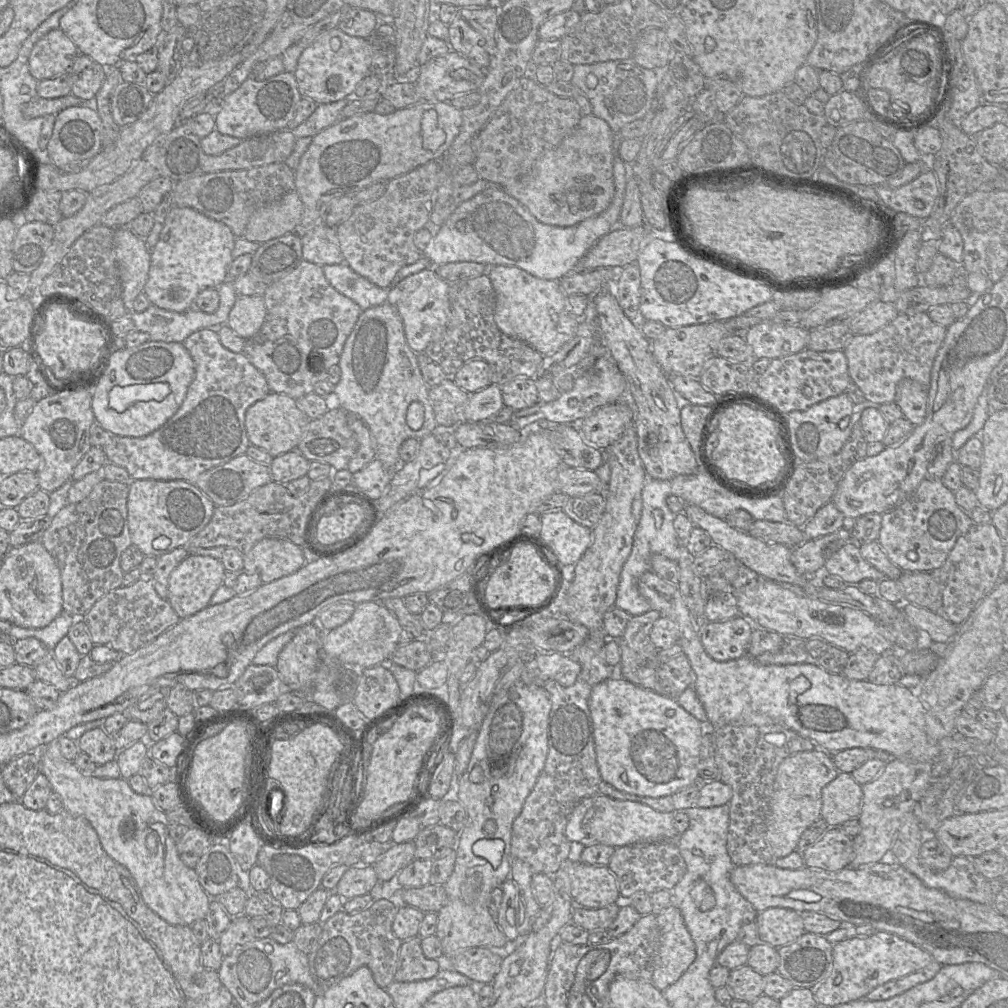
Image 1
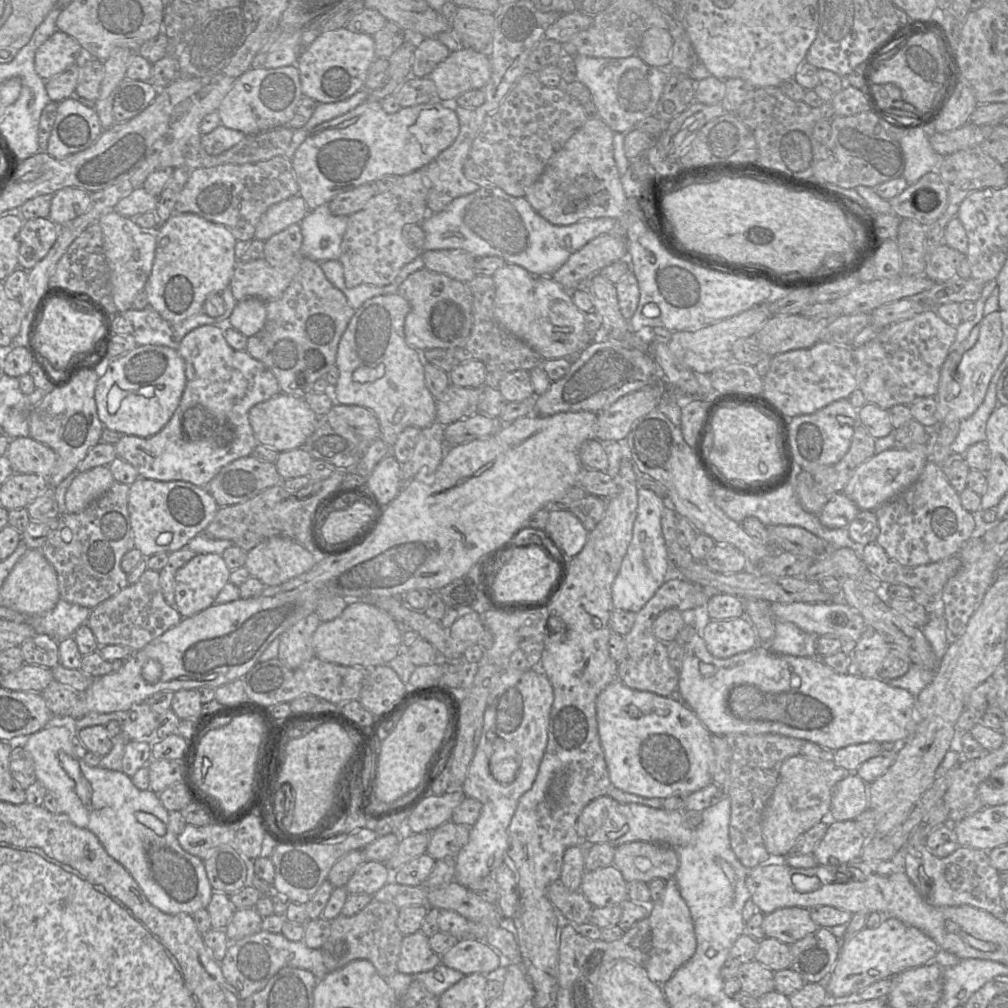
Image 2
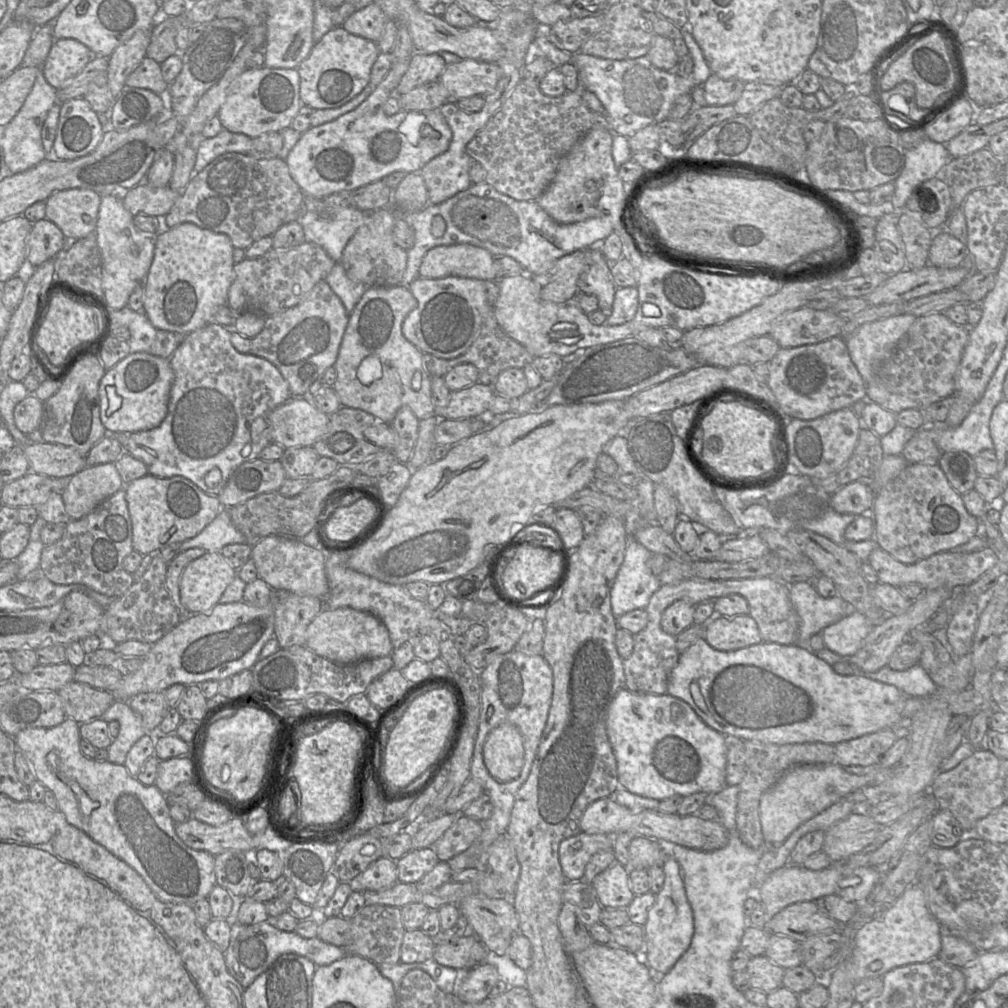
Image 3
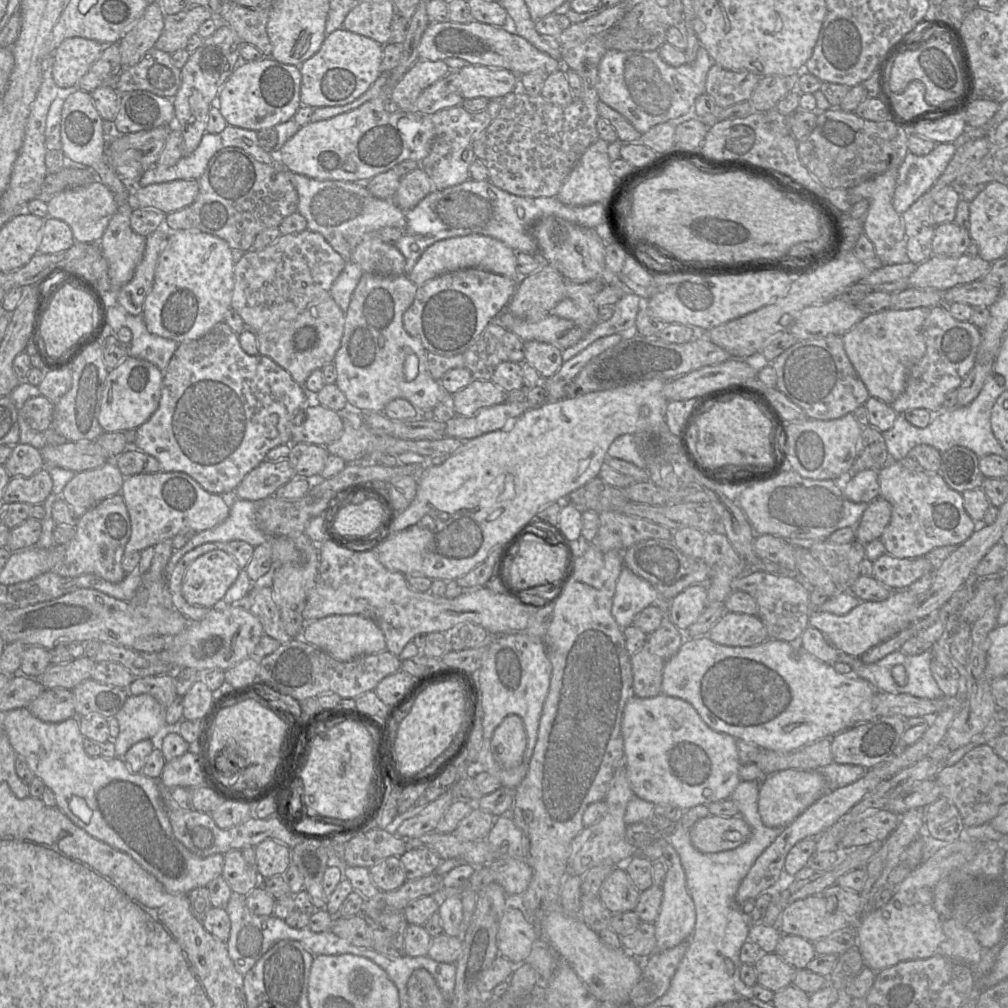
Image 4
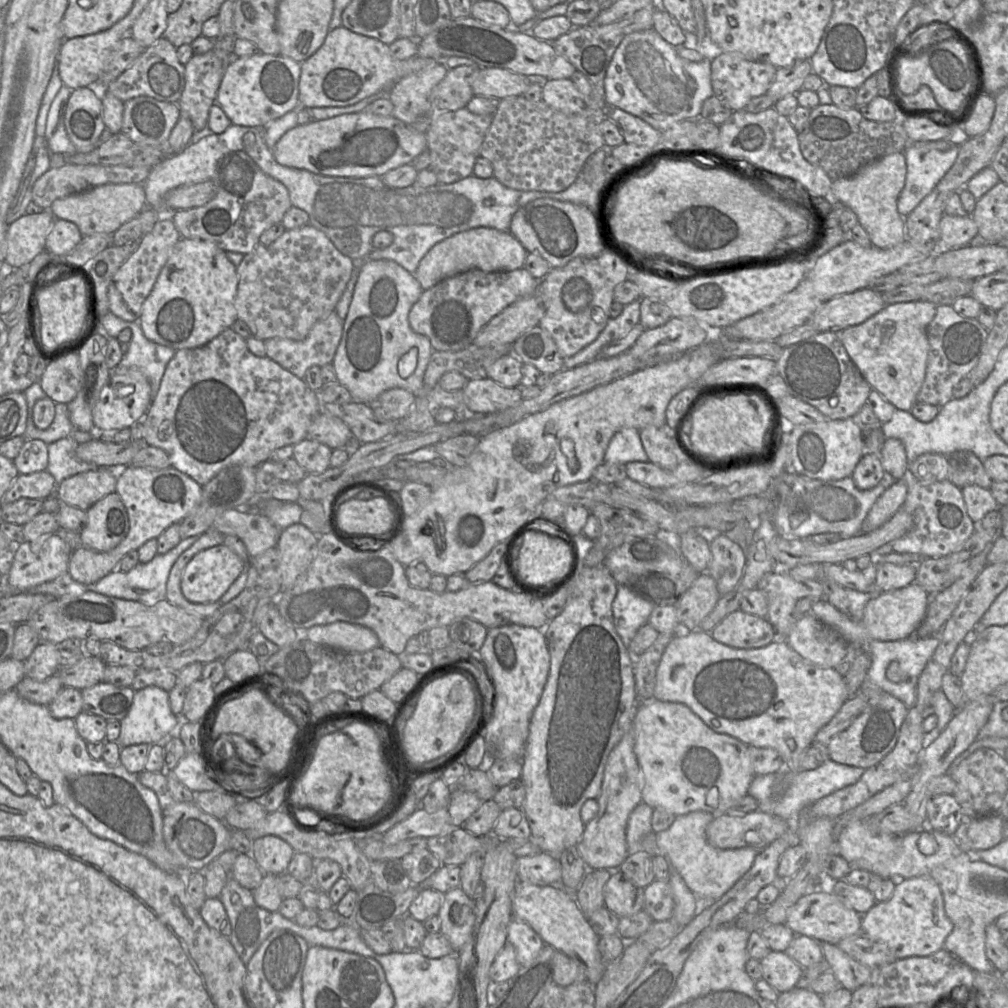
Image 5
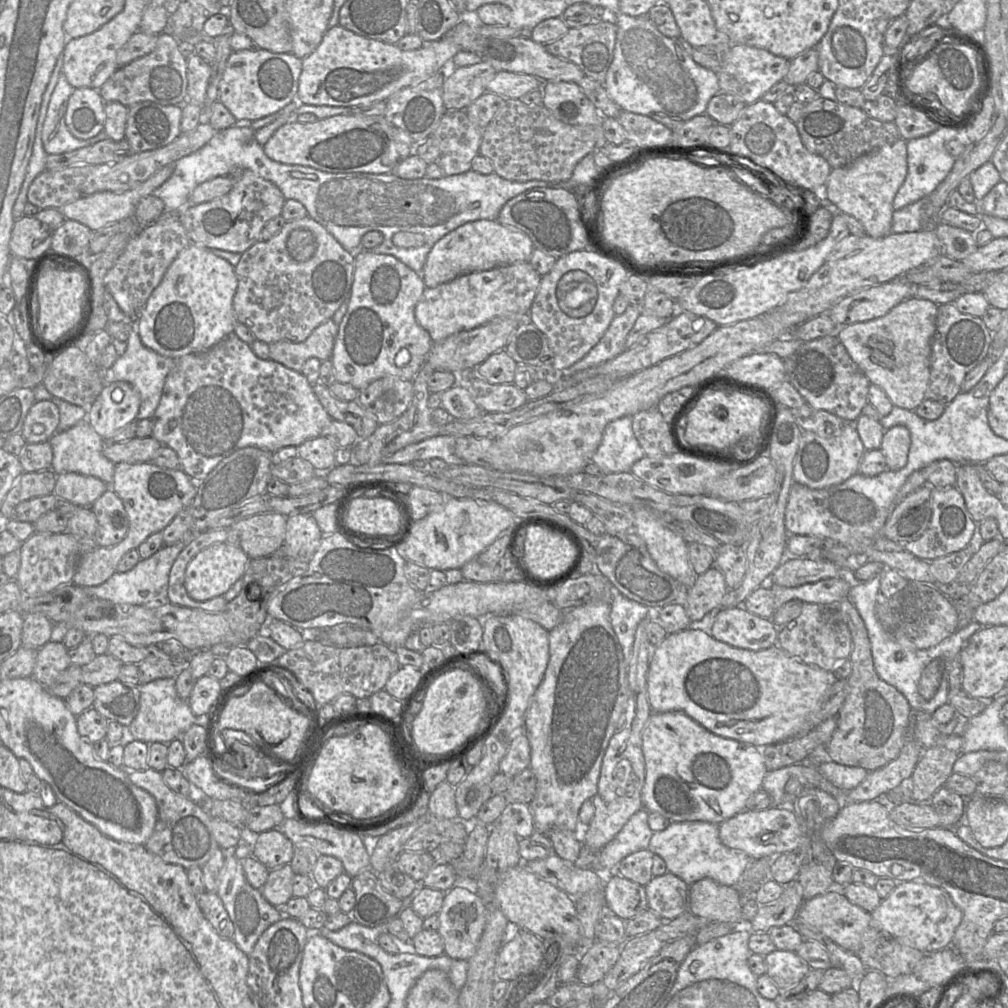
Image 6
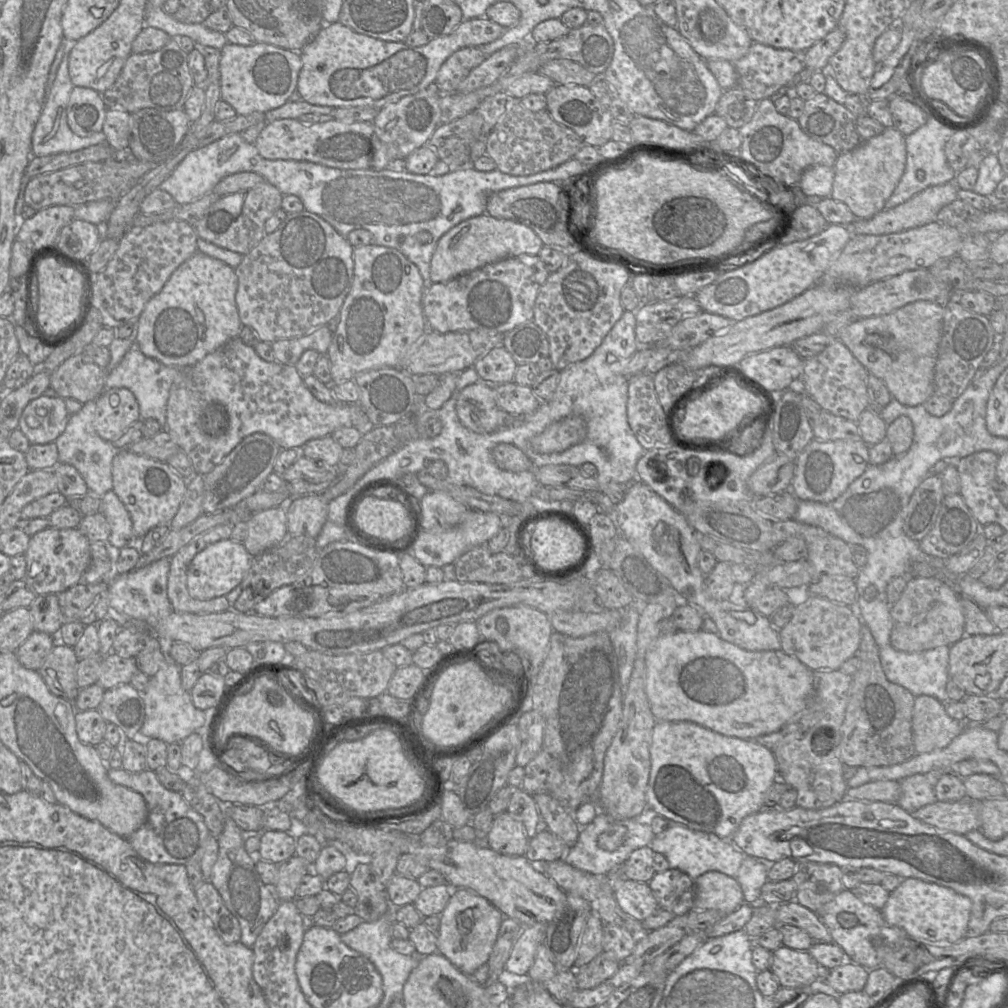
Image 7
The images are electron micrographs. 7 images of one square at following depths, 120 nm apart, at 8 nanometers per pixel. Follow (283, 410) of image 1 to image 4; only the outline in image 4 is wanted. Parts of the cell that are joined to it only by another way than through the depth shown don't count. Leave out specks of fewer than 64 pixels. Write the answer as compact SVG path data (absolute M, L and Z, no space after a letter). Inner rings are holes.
M322 405L308 406L291 421L291 443L300 442L327 447L338 440L344 431L343 413Z

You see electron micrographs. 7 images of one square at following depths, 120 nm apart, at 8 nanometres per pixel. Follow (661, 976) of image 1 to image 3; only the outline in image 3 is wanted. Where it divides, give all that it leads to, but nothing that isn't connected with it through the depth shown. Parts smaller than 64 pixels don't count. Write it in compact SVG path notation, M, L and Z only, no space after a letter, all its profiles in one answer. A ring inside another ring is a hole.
M667 855L662 868L665 873L664 885L656 894L656 900L643 925L643 959L656 975L665 975L674 966L688 949L694 933L693 912L686 897L680 865L674 857Z

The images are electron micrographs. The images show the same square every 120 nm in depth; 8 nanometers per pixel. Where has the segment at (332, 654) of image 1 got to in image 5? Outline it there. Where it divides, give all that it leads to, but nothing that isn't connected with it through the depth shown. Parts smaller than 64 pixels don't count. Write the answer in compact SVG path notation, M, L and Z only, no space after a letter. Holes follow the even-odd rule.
M336 621L302 632L309 641L347 653L361 653L380 646L376 633L362 625Z

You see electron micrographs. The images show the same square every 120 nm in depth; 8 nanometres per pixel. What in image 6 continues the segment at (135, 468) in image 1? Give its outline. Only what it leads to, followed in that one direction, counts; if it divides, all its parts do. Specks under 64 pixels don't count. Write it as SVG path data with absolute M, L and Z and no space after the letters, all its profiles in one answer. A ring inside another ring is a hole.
M234 331L206 351L175 360L152 418L152 437L177 453L180 469L194 482L203 481L217 464L239 449L255 446L274 453L287 446L298 447L320 436L333 420L301 372L272 359L258 358Z

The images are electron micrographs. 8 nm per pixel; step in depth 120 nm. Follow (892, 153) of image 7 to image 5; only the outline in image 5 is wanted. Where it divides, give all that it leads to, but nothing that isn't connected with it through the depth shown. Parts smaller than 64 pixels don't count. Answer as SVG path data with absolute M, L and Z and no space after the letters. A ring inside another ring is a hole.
M904 152L875 159L849 177L833 180L831 191L846 207L851 208L858 222L869 234L871 244L880 249L892 248L907 240L905 218L897 209L897 201L907 174Z

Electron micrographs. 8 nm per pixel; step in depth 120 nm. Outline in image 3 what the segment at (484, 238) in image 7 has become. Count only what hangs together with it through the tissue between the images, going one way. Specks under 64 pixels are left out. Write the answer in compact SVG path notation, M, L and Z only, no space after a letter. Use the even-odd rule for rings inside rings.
M468 243L436 246L423 257L419 277L458 276L499 281L497 258L488 250Z

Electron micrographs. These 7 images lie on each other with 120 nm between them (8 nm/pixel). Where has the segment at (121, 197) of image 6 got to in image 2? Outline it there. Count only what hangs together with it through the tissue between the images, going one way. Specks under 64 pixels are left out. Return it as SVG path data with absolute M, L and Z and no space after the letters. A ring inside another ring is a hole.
M65 187L53 194L48 218L61 226L85 214L90 205L90 193L77 187Z

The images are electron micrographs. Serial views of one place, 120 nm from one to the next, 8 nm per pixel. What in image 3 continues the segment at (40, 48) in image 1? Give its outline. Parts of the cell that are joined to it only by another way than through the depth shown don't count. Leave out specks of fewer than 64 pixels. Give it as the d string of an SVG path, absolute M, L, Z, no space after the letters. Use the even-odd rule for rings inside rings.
M55 39L42 71L47 82L59 89L76 76L92 58L92 51L78 40Z

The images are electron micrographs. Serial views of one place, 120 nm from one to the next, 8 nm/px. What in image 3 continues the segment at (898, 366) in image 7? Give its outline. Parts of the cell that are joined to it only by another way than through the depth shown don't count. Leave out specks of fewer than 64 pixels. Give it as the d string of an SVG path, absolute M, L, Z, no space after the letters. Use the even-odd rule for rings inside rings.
M903 313L868 322L845 339L850 357L865 384L890 358L916 318L912 314Z

